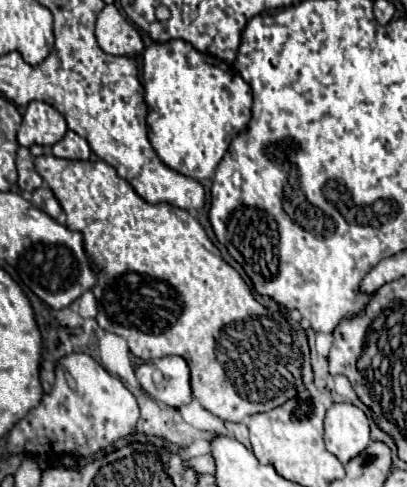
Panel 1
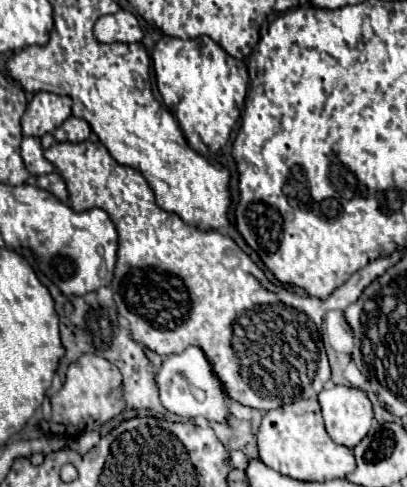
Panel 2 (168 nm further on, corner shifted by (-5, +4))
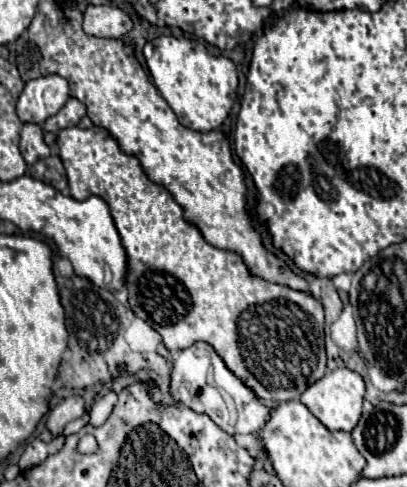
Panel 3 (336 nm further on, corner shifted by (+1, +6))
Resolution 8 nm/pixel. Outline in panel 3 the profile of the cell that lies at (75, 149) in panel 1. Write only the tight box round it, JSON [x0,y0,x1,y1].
[43,98,85,132]

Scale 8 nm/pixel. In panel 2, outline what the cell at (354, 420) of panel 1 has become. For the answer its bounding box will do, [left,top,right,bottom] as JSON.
[319,386,373,448]

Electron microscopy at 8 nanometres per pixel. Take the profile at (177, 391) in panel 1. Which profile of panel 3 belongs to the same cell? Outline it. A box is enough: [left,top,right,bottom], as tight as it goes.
[171,342,271,434]

